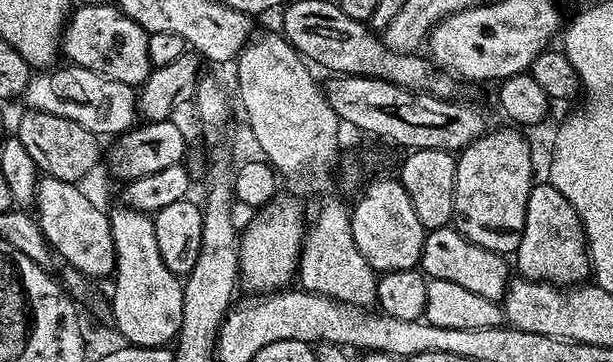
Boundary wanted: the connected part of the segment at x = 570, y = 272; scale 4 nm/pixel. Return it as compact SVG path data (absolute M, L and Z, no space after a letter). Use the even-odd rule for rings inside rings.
M547 182L533 183L526 202L526 222L522 229L522 242L514 253L514 268L526 280L543 280L545 284L557 286L575 286L587 281L590 276L588 259L588 239L584 233L582 222L558 194L554 185Z

